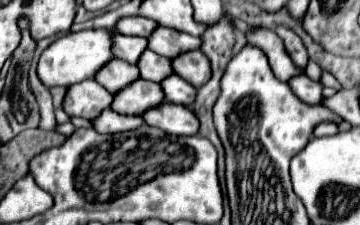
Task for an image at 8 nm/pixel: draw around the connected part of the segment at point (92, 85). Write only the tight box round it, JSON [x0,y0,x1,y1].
[63,80,113,120]

